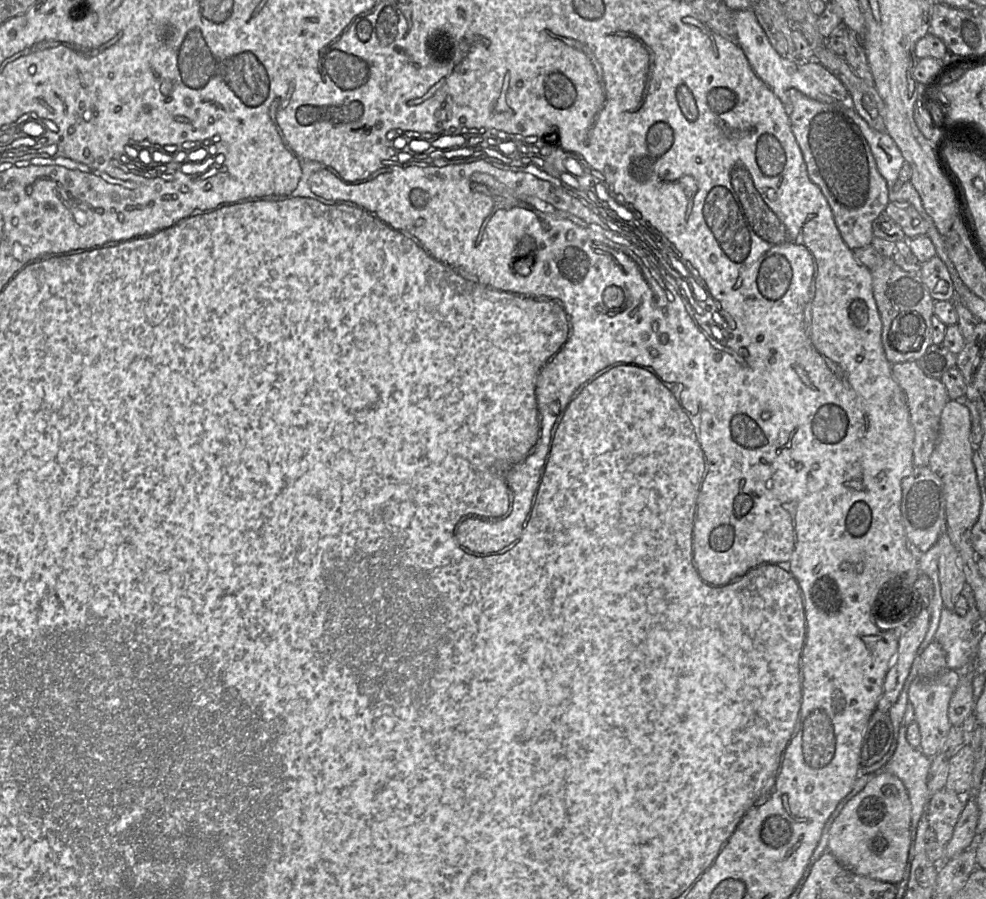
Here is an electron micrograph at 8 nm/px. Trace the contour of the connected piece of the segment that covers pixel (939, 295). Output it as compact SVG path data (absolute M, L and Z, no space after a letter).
M938 256L922 264L920 277L935 301L957 299L948 269Z

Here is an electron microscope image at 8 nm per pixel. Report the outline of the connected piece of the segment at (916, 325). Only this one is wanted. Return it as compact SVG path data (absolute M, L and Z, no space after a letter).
M917 312L901 313L889 330L889 342L900 352L917 350L924 340L925 321Z

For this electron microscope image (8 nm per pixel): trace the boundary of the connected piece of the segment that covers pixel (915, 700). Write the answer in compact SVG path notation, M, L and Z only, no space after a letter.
M946 670L939 678L920 679L915 678L908 691L908 699L914 708L914 720L920 731L919 750L927 757L933 758L939 753L949 729L948 705L959 681L959 675L955 670Z

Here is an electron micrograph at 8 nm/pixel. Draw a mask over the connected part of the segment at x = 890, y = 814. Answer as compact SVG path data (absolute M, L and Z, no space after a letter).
M880 773L852 797L831 826L827 850L849 871L872 879L898 883L910 847L911 802L902 781Z

